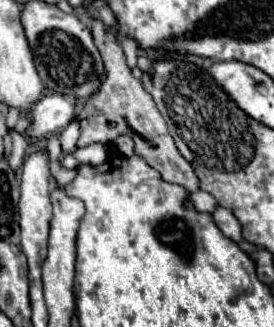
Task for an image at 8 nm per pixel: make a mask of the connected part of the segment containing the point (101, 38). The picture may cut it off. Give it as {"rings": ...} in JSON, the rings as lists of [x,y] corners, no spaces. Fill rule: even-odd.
{"rings":[[[97,18],[91,22],[91,32],[93,32],[95,46],[99,48],[99,52],[103,56],[103,62],[107,68],[107,78],[101,84],[99,92],[87,100],[87,104],[83,106],[83,110],[77,116],[77,120],[81,124],[81,138],[77,144],[79,146],[87,146],[91,142],[109,144],[119,134],[129,134],[135,140],[135,154],[143,156],[147,160],[147,164],[151,164],[155,170],[159,170],[163,180],[181,184],[189,192],[197,192],[199,190],[197,174],[193,174],[193,168],[189,166],[189,162],[185,158],[181,158],[181,152],[177,150],[177,146],[173,142],[165,120],[161,118],[159,110],[155,108],[153,98],[143,88],[141,80],[137,80],[131,74],[131,68],[125,62],[125,54],[117,40],[117,34],[113,34],[113,30]]]}

